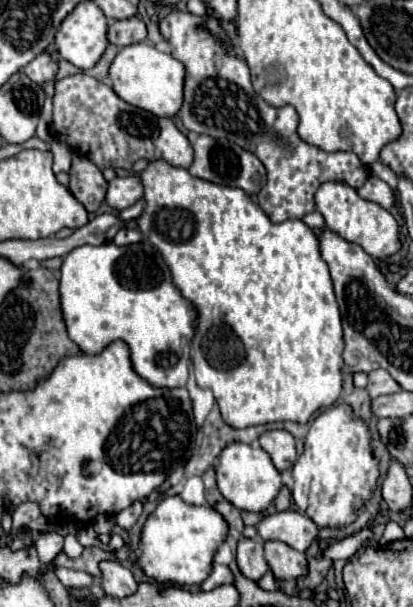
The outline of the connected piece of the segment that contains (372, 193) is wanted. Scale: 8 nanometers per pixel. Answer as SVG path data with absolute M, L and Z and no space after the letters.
M368 177L358 189L358 195L366 201L374 201L384 209L390 209L394 205L394 195L392 189L378 177Z

